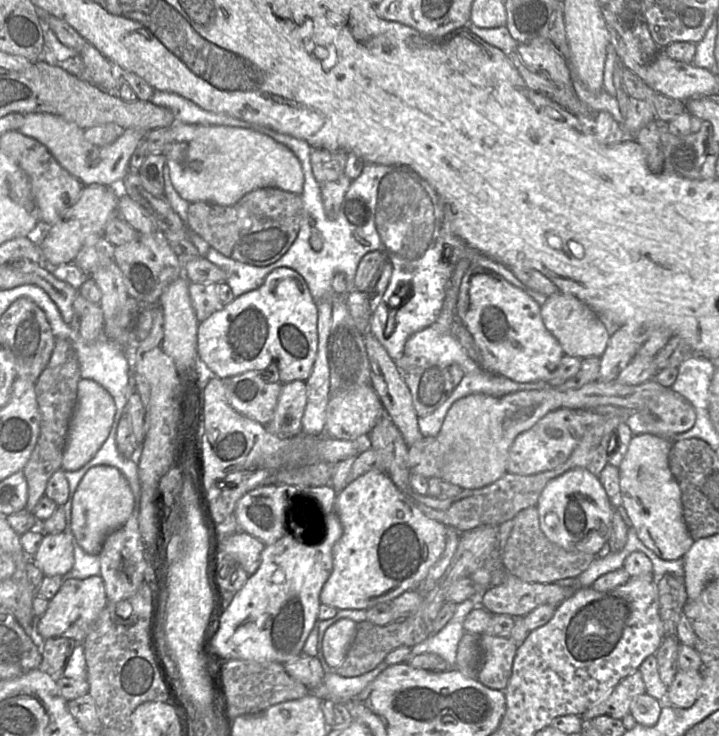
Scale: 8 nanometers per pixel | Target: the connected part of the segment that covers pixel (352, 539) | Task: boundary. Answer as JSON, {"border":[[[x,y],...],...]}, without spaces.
{"border":[[[370,470],[337,492],[334,511],[343,533],[333,546],[332,571],[320,591],[319,600],[337,610],[367,610],[379,603],[390,603],[406,591],[418,590],[444,551],[447,526],[426,517],[384,471]]]}

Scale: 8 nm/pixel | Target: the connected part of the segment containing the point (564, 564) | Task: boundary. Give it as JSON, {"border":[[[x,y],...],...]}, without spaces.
{"border":[[[537,505],[520,511],[512,520],[513,527],[502,552],[502,564],[508,573],[525,582],[551,584],[562,579],[576,578],[598,558],[598,554],[568,551],[551,542],[540,528]]]}

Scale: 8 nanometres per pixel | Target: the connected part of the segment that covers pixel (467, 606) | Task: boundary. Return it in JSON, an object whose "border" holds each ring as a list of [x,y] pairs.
{"border":[[[471,598],[458,603],[452,618],[436,634],[429,635],[423,642],[411,647],[403,663],[407,663],[419,654],[433,653],[442,657],[450,668],[455,668],[459,642],[466,633],[463,622],[466,616],[475,609]]]}

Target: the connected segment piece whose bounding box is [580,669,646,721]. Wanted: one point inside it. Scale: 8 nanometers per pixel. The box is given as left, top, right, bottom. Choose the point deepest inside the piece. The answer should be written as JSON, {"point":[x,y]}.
{"point":[616,704]}

